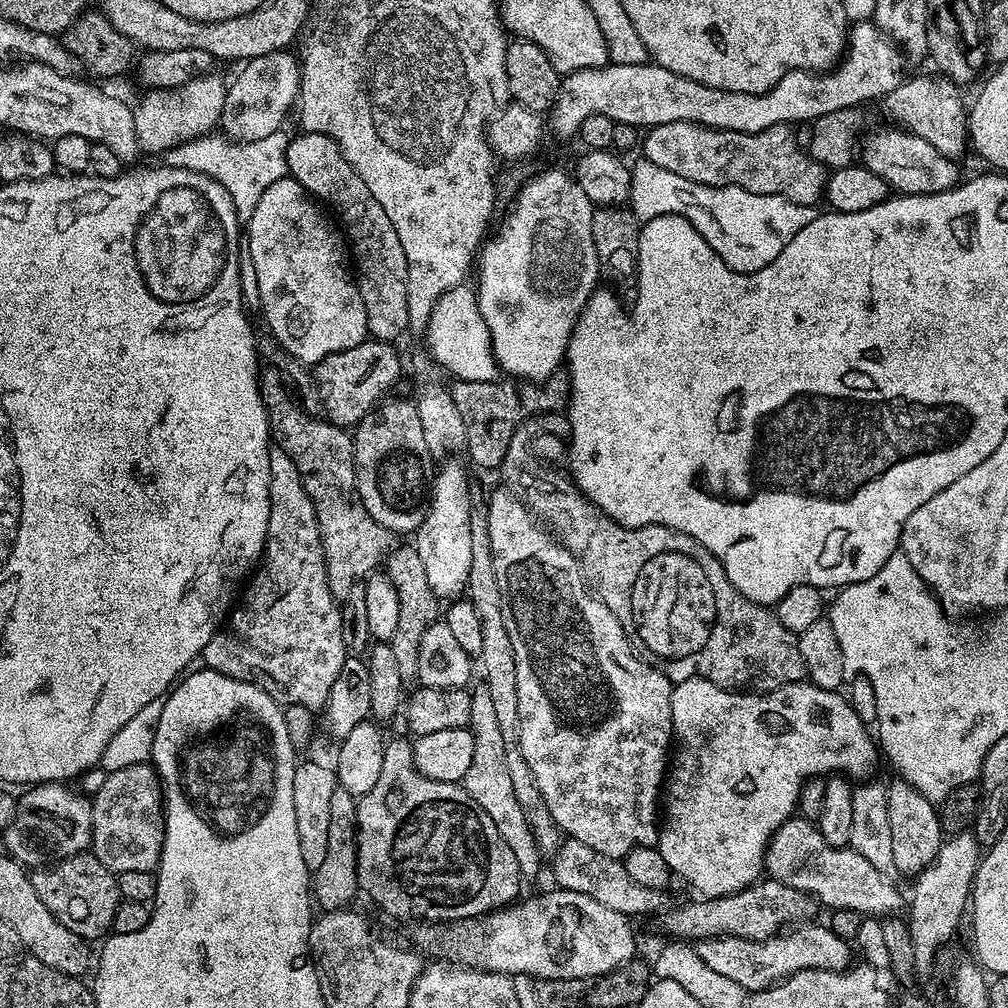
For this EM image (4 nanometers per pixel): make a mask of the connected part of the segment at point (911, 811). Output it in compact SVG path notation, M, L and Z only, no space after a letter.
M896 778L892 785L887 785L885 798L886 813L890 822L891 853L896 872L900 874L905 872L909 878L915 877L923 868L930 866L942 843L937 805L902 778Z

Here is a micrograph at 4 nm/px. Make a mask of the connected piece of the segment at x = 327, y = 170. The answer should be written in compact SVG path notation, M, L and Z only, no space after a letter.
M301 131L299 135L290 144L288 175L317 201L340 215L339 223L354 257L354 272L366 306L368 335L373 340L396 342L403 332L409 331L406 306L408 267L406 254L402 254L402 242L398 242L398 234L390 218L386 218L386 210L378 206L378 198L366 190L366 182L362 182L350 162L346 162L343 150L326 134Z

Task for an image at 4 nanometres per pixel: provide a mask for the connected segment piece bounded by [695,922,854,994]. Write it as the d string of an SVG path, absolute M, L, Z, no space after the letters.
M805 922L779 936L771 936L765 940L715 936L699 941L695 950L698 958L702 958L706 966L710 966L710 970L730 978L730 982L738 982L738 986L742 986L748 994L771 988L773 984L779 984L803 968L821 968L831 972L847 969L854 960L849 941L838 938L838 934L831 932L823 923L816 923Z

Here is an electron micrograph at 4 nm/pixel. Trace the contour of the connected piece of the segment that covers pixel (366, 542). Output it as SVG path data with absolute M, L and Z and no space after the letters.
M280 372L260 373L260 393L264 409L268 415L268 431L275 447L280 448L298 466L298 474L302 474L302 486L306 486L306 494L310 494L310 502L314 502L314 514L318 518L322 548L326 558L326 580L330 592L337 602L350 598L350 590L356 584L372 575L385 563L386 557L393 547L394 536L384 528L362 506L362 498L356 485L356 445L353 437L337 424L329 424L327 419L315 420L300 409L298 401L292 397L290 389L284 385L284 376Z

